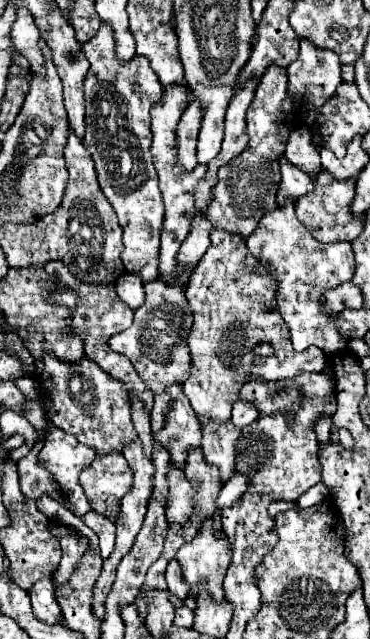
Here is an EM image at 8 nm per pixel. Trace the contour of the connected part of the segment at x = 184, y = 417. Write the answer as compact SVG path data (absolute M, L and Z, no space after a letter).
M172 384L166 388L166 392L172 396L172 408L166 414L164 428L154 432L154 440L158 440L158 444L168 450L174 468L184 470L188 450L200 446L200 422L194 416L190 400L182 392L182 384Z

